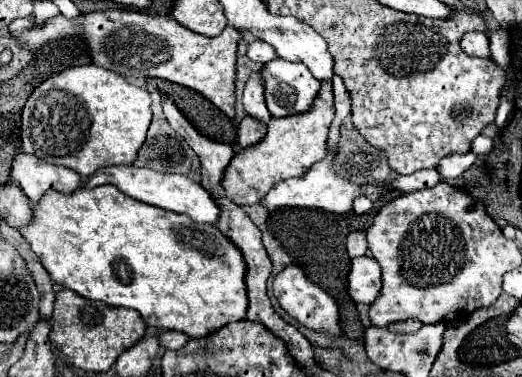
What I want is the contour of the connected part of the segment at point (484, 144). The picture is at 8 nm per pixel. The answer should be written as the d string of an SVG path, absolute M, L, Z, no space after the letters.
M478 135L476 139L472 139L470 151L472 151L474 155L482 155L482 153L490 153L490 149L492 149L492 139L490 139L490 137Z

